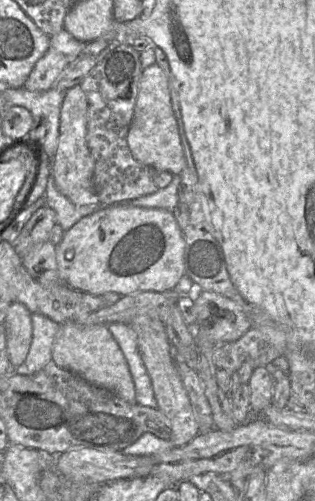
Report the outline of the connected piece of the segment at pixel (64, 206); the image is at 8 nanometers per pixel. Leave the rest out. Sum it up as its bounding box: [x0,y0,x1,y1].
[44,175,103,231]

